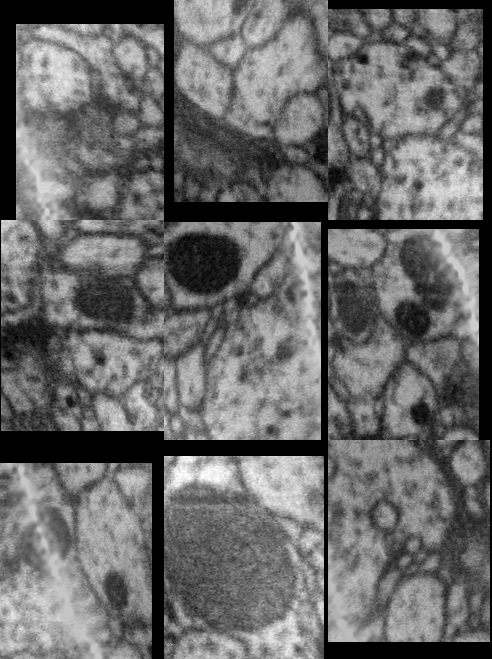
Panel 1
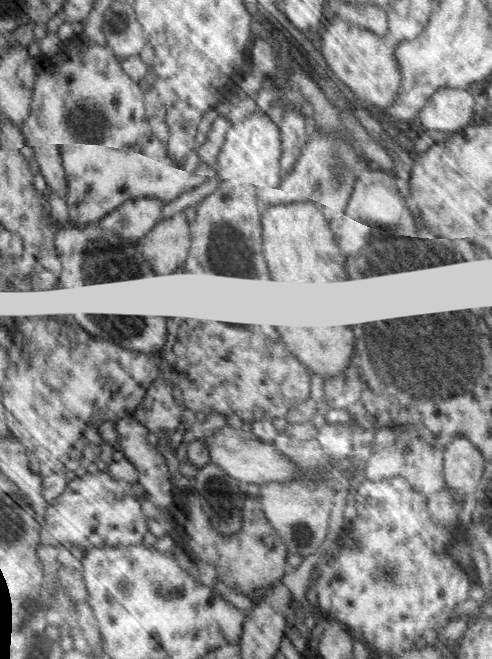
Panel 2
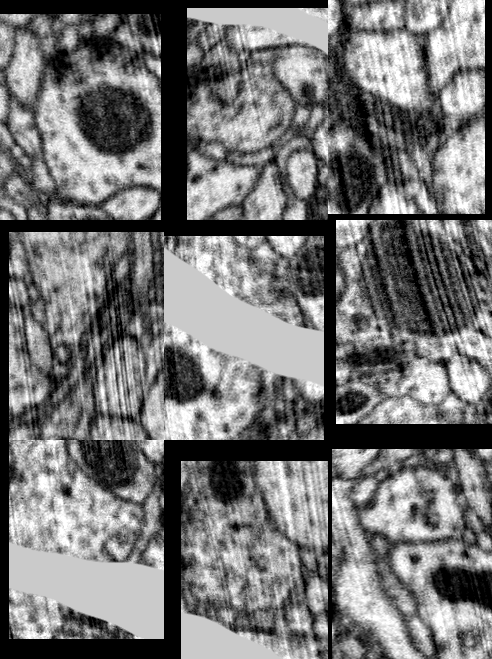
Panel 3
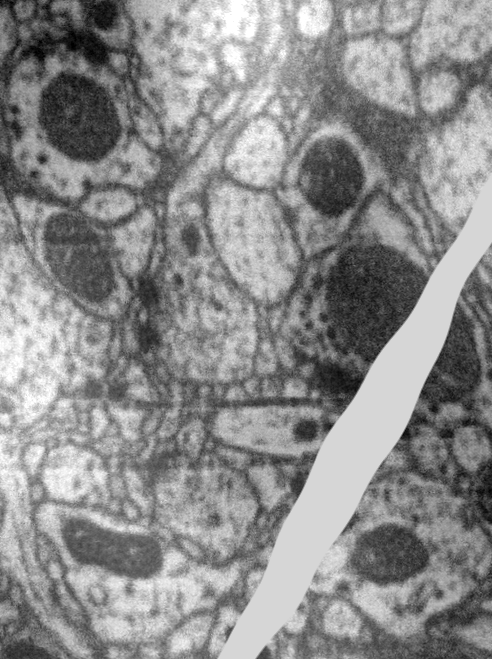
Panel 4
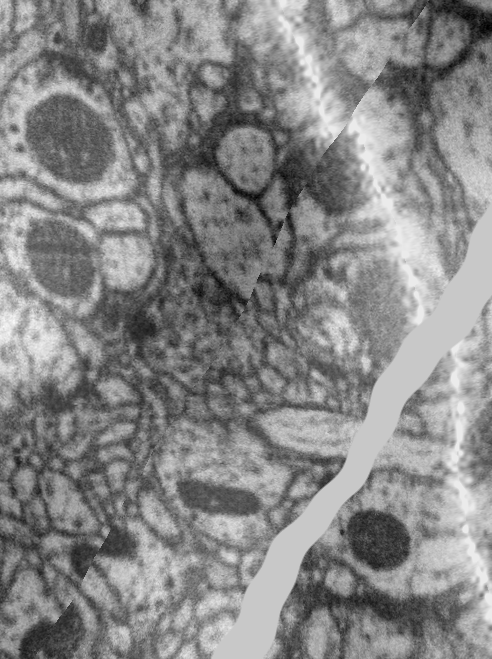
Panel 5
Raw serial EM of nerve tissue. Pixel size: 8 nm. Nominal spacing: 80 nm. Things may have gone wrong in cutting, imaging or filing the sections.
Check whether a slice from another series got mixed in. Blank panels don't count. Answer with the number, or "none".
none

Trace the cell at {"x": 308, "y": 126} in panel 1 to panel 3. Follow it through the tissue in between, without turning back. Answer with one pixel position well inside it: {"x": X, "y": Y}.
{"x": 466, "y": 96}

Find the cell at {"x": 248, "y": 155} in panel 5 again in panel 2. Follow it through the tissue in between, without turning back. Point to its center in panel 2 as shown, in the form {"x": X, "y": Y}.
{"x": 250, "y": 162}

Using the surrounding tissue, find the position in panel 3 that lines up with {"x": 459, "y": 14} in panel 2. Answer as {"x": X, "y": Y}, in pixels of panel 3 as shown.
{"x": 479, "y": 4}

